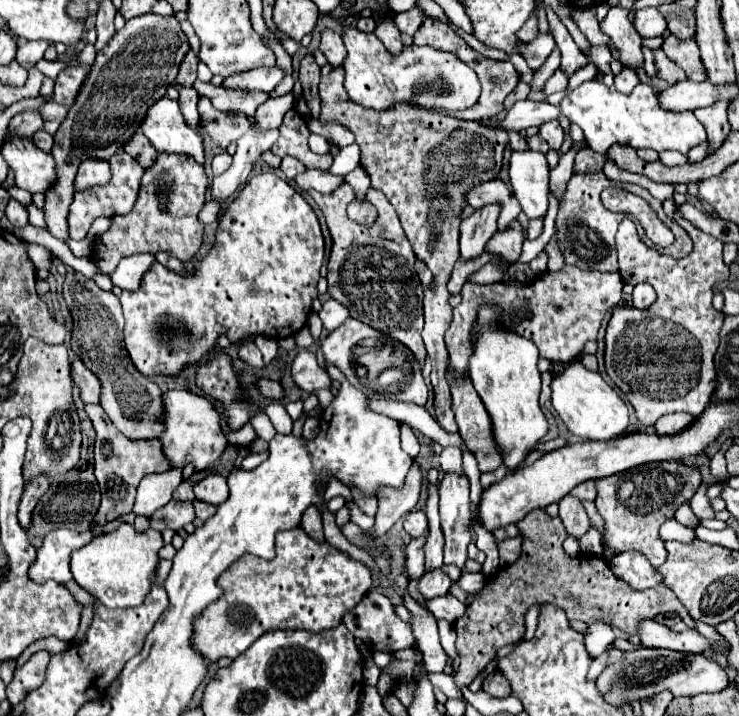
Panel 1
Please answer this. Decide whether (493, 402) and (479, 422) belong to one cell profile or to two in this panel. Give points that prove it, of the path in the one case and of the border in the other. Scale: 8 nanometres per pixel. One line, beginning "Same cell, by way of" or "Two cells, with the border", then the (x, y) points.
Two cells, with the border (469, 379), (472, 381), (482, 404), (484, 404), (485, 411), (490, 417), (494, 442), (496, 442), (498, 452), (502, 455), (503, 464)

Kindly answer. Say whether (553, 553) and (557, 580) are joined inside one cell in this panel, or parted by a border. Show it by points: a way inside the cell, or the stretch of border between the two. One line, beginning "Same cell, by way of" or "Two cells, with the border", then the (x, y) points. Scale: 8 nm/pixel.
Same cell, by way of (560, 567)

